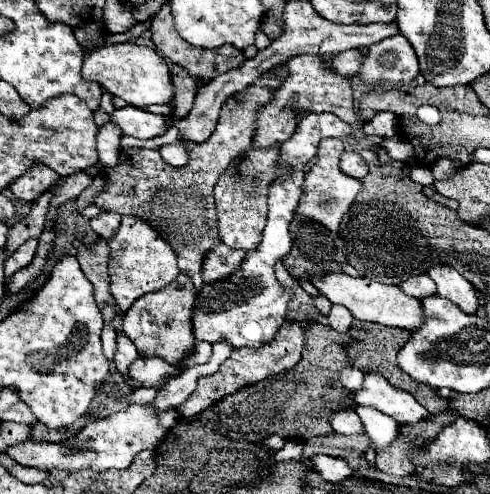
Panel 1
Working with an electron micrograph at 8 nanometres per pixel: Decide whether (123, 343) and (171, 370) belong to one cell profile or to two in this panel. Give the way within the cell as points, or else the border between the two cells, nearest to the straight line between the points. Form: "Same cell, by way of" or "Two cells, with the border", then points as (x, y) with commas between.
Two cells, with the border (129, 382), (127, 376), (128, 367), (140, 355)

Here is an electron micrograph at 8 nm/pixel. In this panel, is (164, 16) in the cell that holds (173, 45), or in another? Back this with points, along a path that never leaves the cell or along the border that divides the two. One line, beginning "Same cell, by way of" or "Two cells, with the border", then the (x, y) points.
Same cell, by way of (165, 30)

